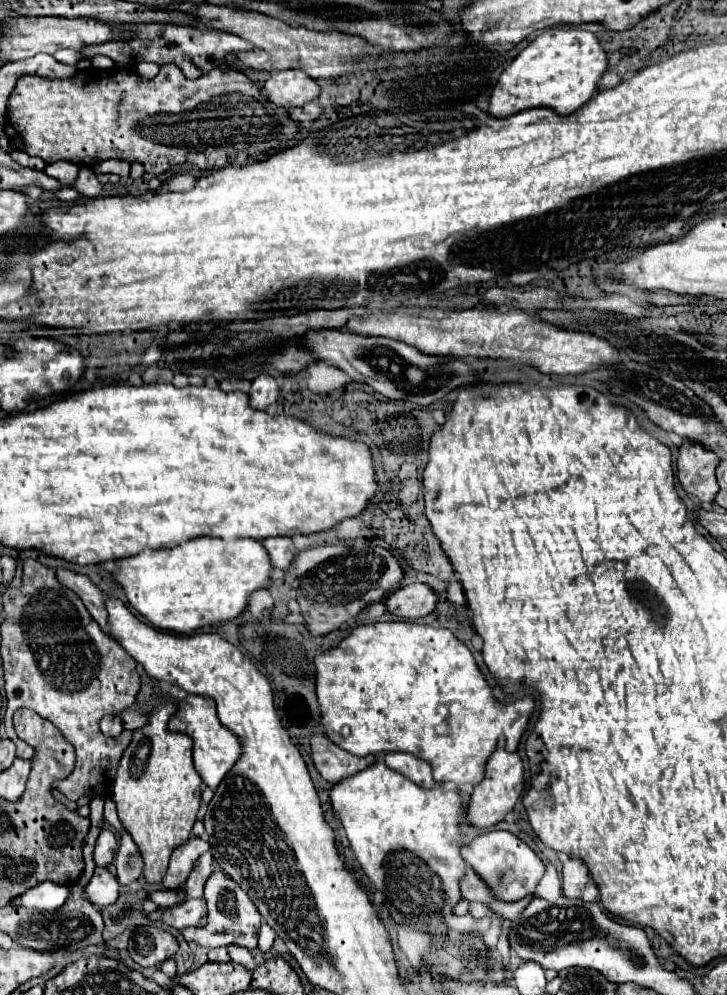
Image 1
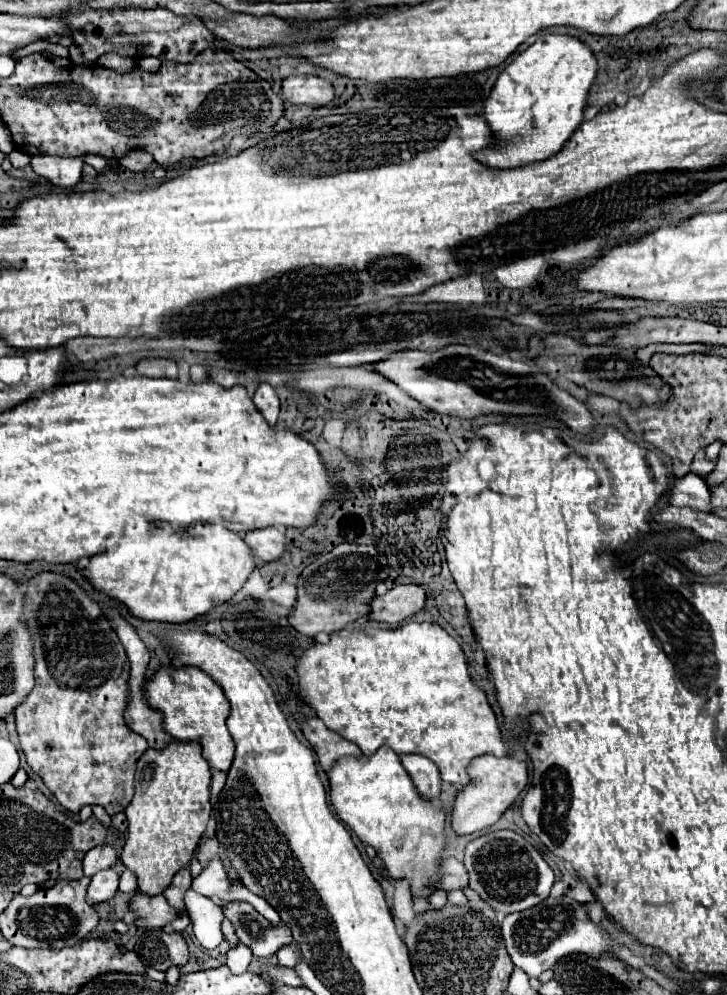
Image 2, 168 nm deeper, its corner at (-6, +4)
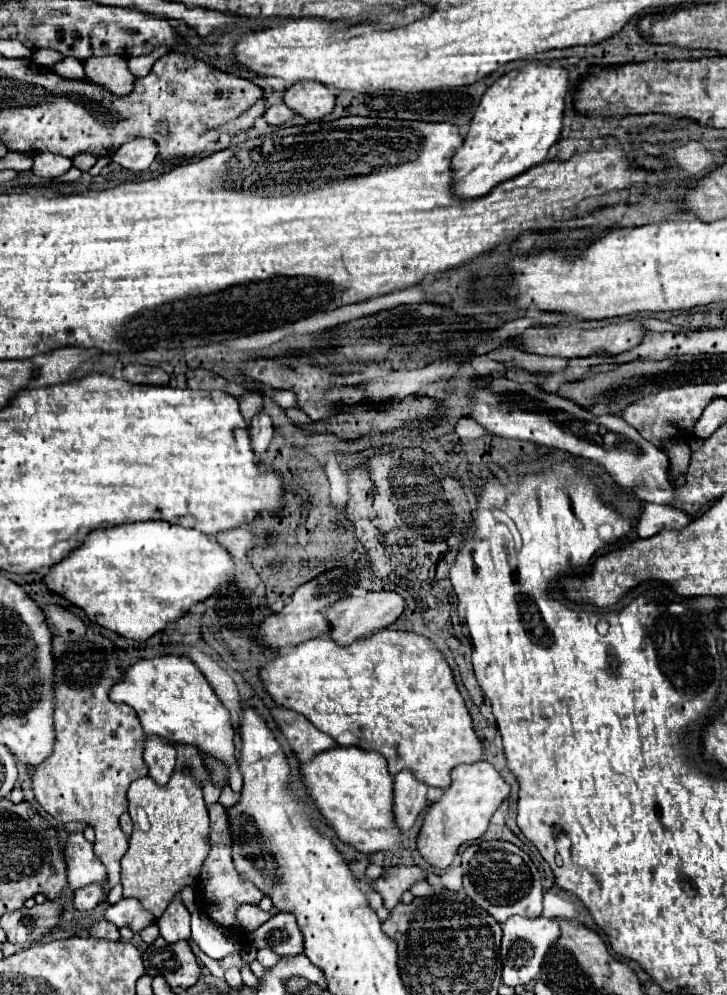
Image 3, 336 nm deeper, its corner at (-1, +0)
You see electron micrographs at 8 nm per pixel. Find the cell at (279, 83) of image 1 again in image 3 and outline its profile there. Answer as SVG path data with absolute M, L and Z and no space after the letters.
M296 82L284 92L284 102L306 120L320 120L334 110L334 92L320 82Z

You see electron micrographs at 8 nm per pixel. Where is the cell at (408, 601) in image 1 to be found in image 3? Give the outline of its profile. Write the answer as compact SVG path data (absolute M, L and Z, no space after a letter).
M366 592L364 596L358 596L358 598L348 596L348 598L342 598L340 602L334 602L332 606L328 606L328 610L324 610L324 618L328 618L328 624L330 624L330 638L340 646L348 646L358 638L370 636L380 628L394 624L402 612L404 612L404 598L400 594Z

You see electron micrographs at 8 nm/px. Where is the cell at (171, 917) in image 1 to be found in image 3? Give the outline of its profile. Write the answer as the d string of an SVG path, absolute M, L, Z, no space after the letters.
M122 898L114 906L108 906L108 910L104 912L104 918L116 924L118 928L128 926L132 932L140 932L142 928L152 924L152 916L134 898Z

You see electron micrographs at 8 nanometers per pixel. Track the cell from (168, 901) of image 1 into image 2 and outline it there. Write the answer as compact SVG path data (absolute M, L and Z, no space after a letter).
M191 888L185 892L185 904L195 938L199 940L199 944L203 948L217 948L219 942L223 940L221 906L217 906L213 900L197 894Z

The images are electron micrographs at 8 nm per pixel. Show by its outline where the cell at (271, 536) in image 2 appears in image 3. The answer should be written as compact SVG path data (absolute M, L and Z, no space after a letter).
M234 528L234 530L226 530L222 534L214 536L216 542L220 542L220 546L224 546L232 558L240 560L246 556L246 552L250 552L252 548L252 534L248 530L242 528Z

